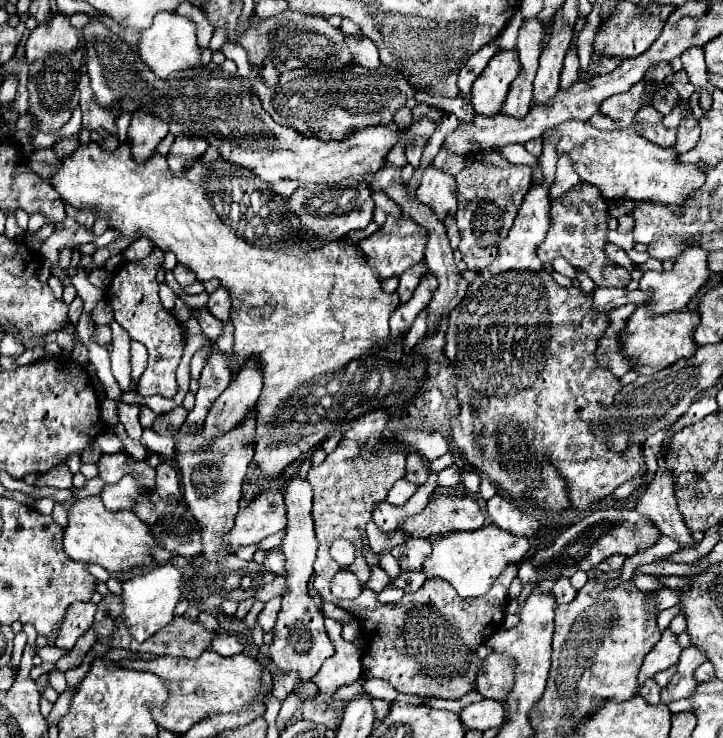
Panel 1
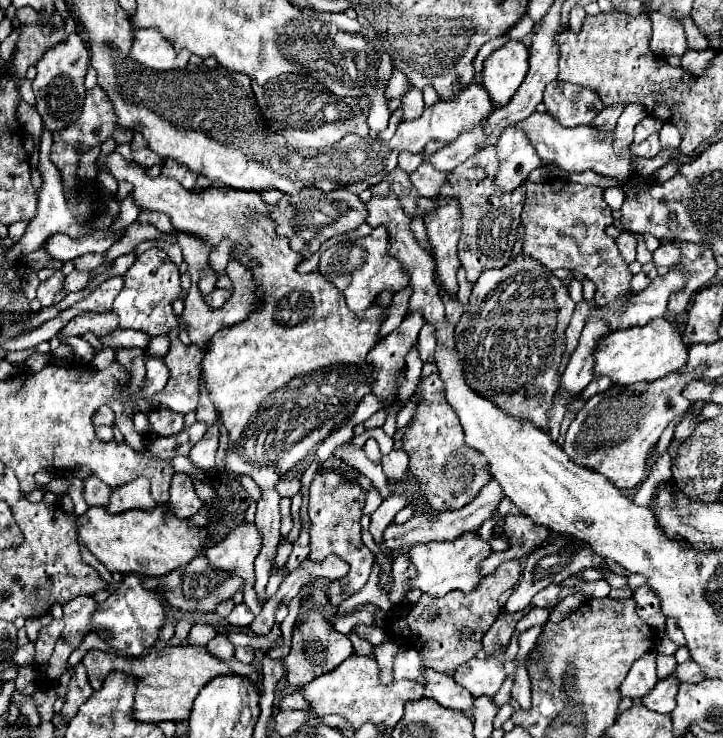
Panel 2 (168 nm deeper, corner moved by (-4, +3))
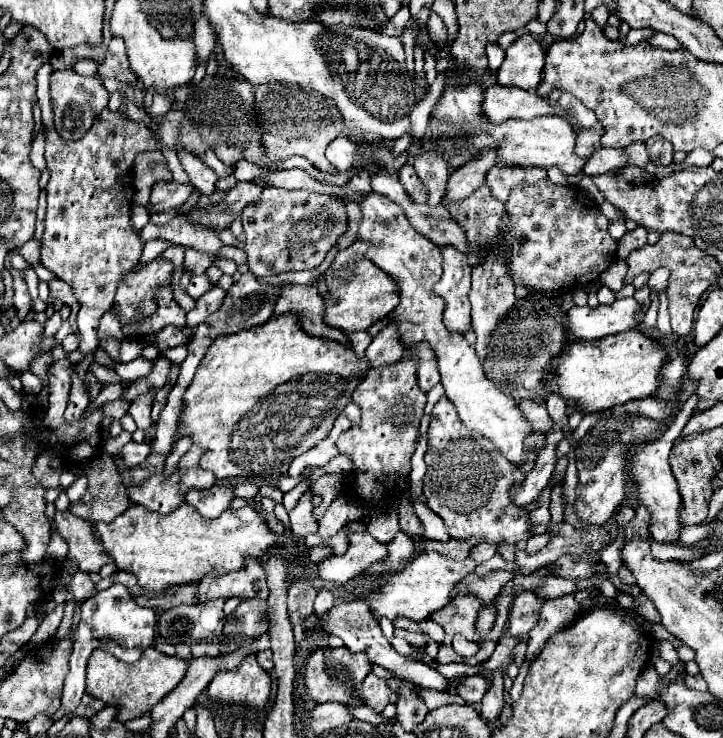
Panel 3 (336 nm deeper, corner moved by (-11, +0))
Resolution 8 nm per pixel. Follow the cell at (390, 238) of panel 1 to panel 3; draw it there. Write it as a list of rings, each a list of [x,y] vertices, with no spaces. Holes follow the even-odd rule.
[[[354,241],[348,249],[336,253],[336,259],[324,273],[330,289],[330,297],[326,299],[324,321],[328,321],[328,325],[332,327],[348,329],[348,331],[368,329],[374,321],[392,313],[400,301],[400,291],[396,281],[380,267],[376,267],[370,259],[366,259],[368,247],[370,245],[366,241]]]

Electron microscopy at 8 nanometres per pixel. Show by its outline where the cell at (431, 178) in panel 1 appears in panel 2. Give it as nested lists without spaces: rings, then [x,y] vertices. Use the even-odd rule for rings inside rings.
[[[437,200],[435,214],[425,218],[427,240],[433,248],[437,260],[437,278],[439,286],[451,298],[457,296],[457,242],[461,238],[461,208],[457,200]]]

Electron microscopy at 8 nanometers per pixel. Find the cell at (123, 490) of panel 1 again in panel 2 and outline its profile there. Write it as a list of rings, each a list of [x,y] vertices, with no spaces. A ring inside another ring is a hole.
[[[89,476],[83,480],[83,496],[89,506],[103,506],[109,500],[109,486],[97,476]]]

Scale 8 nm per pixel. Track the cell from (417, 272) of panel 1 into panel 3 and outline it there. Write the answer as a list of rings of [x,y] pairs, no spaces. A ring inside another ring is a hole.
[[[396,321],[388,323],[370,343],[366,349],[366,357],[372,363],[372,367],[388,365],[398,361],[404,355],[404,345],[400,341],[400,331],[396,329]]]

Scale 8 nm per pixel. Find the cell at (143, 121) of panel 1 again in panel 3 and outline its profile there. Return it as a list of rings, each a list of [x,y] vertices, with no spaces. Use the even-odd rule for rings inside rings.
[[[144,151],[134,159],[134,201],[146,205],[150,199],[150,189],[156,181],[172,179],[162,151]]]

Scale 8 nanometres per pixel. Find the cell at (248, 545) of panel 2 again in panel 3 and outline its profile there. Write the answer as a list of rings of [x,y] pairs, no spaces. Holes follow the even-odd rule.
[[[248,557],[240,571],[224,575],[208,575],[198,587],[200,601],[210,601],[218,597],[242,597],[242,599],[266,599],[268,587],[262,571],[262,563],[256,557]]]

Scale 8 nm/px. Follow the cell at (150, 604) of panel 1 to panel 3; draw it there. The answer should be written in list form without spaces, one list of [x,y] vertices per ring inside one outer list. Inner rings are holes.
[[[112,585],[106,591],[96,593],[88,601],[82,603],[82,617],[74,631],[74,651],[70,657],[70,673],[64,681],[64,693],[62,693],[62,707],[66,713],[76,711],[84,691],[86,691],[86,663],[92,653],[92,649],[102,649],[106,653],[112,653],[116,659],[124,663],[136,663],[144,649],[152,647],[156,635],[156,613],[154,609],[146,609],[136,605],[134,597],[124,585]]]

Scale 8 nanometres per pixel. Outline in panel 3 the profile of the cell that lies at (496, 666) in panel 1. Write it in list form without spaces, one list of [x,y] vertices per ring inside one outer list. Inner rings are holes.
[[[472,675],[472,677],[466,677],[456,693],[462,695],[462,699],[468,703],[468,705],[478,705],[482,701],[482,697],[486,695],[486,691],[490,689],[490,679],[484,677],[484,675]]]

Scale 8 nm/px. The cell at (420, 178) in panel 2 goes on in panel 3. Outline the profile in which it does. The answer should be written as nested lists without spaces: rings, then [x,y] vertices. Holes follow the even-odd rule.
[[[410,163],[404,165],[404,169],[400,169],[398,177],[400,177],[400,183],[404,185],[404,189],[410,193],[410,197],[416,203],[426,203],[428,201],[428,189],[424,187],[420,177],[416,175],[416,169]]]

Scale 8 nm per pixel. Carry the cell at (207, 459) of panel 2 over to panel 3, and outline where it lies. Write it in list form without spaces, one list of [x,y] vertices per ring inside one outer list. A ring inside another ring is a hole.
[[[192,445],[190,451],[180,459],[178,467],[182,469],[182,493],[188,493],[190,489],[210,489],[216,483],[216,477],[212,475],[212,471],[206,471],[200,467],[200,457],[204,455],[202,447]]]

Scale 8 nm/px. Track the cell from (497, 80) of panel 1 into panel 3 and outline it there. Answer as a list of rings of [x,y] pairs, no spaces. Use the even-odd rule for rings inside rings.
[[[522,35],[506,49],[506,57],[496,73],[496,79],[500,85],[512,85],[528,91],[540,85],[542,69],[544,69],[542,45],[532,35]]]

